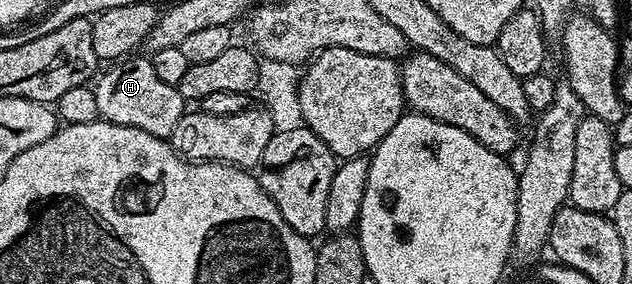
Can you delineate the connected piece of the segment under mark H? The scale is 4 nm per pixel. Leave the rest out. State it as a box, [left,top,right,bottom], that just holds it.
[93,56,185,138]

